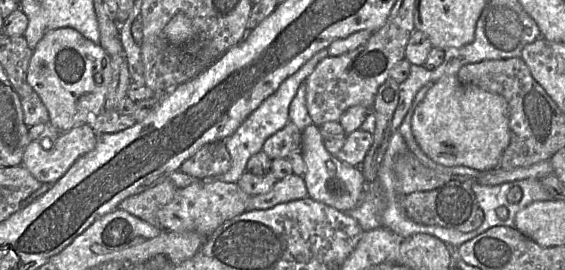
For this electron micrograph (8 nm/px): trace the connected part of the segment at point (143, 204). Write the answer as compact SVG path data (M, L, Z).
M165 179L138 194L125 198L118 209L127 211L150 225L162 229L158 212L172 201L176 191L174 184Z

